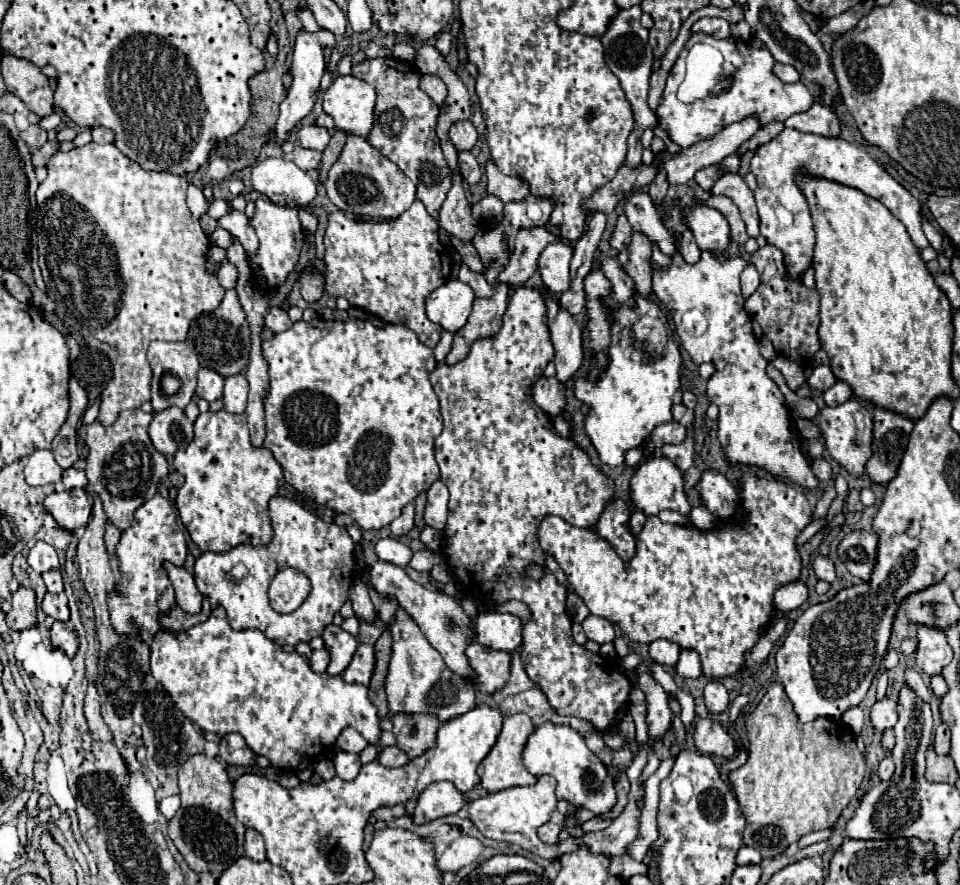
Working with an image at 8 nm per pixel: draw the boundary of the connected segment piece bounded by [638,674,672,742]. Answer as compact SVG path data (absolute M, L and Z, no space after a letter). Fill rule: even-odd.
M650 674L638 676L638 688L646 694L646 702L648 702L648 716L646 716L648 736L654 742L662 740L672 724L672 710L668 708L670 696L652 680Z

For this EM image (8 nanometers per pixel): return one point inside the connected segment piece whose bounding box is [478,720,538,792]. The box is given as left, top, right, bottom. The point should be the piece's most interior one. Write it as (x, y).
(502, 768)

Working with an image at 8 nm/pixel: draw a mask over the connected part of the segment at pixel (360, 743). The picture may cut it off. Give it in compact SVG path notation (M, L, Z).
M344 728L344 732L338 736L336 746L338 746L340 750L360 754L360 752L368 746L368 742L366 742L366 740L360 736L360 732L356 732L354 728Z

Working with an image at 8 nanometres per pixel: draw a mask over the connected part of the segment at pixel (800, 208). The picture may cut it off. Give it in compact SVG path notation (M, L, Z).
M784 128L774 140L756 150L756 154L750 160L750 172L756 176L758 182L754 198L760 214L760 232L768 240L768 244L784 252L784 264L792 278L800 278L800 274L812 264L814 248L810 210L806 198L794 184L794 172L798 172L800 168L806 168L812 176L824 176L828 180L858 188L864 194L880 200L906 226L916 248L922 250L928 246L928 240L922 232L920 202L906 188L902 188L884 168L880 168L874 162L874 158L866 154L866 150L860 150L858 146L842 138L824 138L794 128Z

